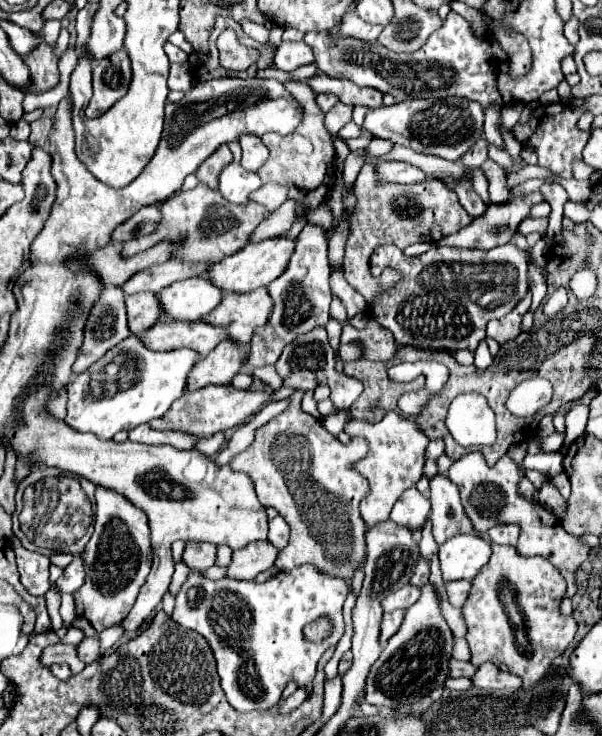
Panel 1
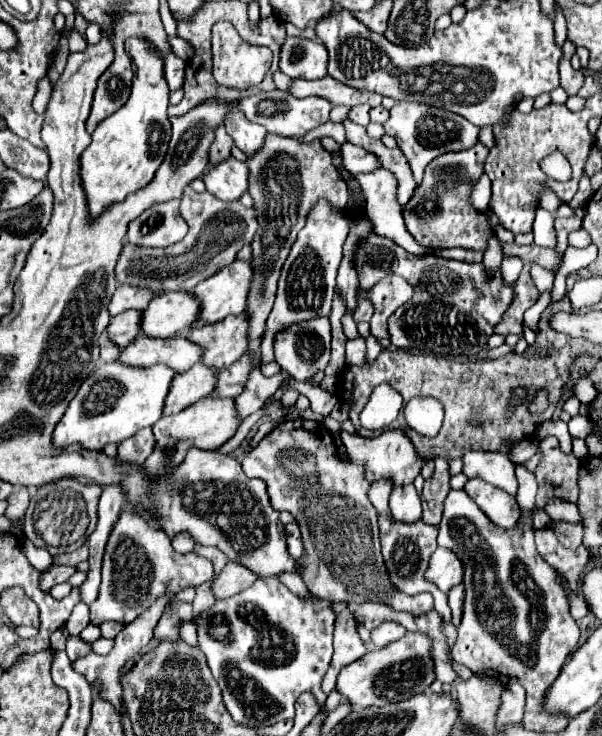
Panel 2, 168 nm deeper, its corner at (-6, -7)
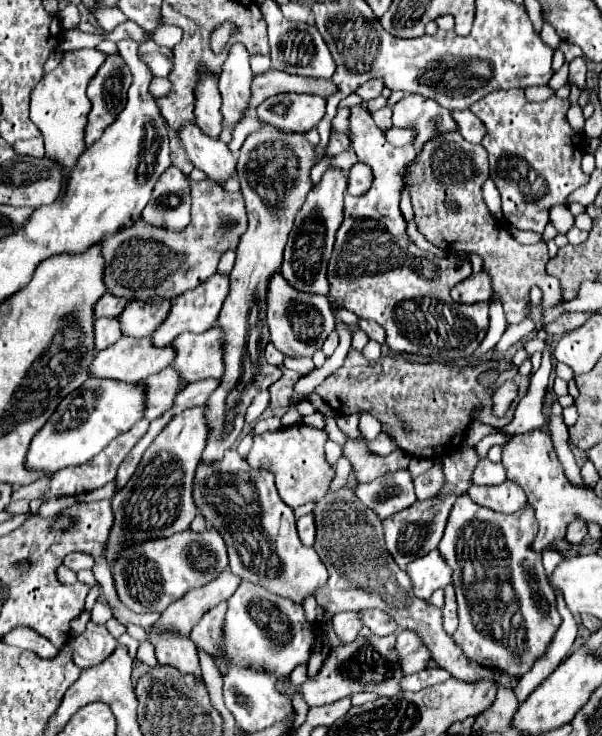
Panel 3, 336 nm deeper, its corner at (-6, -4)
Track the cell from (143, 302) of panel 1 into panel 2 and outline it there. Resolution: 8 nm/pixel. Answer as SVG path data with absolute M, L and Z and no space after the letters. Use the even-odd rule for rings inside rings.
M127 310L121 312L119 316L115 316L111 320L111 324L107 326L109 338L115 340L115 344L119 344L121 348L125 348L127 344L131 344L137 334L141 332L141 310Z

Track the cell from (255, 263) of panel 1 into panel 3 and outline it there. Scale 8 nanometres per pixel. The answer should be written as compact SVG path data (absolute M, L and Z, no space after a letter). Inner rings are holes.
M215 273L203 285L199 285L193 291L187 291L187 293L179 295L177 299L173 299L171 311L169 311L167 319L163 321L163 325L159 325L159 329L155 329L155 333L151 335L151 343L155 347L167 347L183 331L205 333L207 329L211 329L219 317L219 311L221 311L225 297L227 297L227 289L229 289L229 277Z

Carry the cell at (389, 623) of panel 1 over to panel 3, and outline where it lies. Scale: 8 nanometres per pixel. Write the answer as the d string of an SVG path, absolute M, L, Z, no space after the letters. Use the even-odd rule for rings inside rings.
M371 609L371 611L359 611L359 619L363 625L367 625L375 635L391 635L395 633L397 625L391 621L391 617L387 617L387 613L379 613L379 609Z

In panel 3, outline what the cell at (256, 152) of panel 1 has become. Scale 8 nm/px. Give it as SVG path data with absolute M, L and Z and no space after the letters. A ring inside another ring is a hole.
M235 43L229 49L229 57L223 63L223 71L219 77L219 91L223 97L223 125L233 127L243 117L243 109L247 107L249 85L253 71L249 67L249 53L245 45Z

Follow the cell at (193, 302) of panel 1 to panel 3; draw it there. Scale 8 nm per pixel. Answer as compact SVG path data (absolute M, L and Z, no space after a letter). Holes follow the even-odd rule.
M153 297L149 301L131 301L125 305L123 313L117 317L121 333L127 337L149 337L169 313L171 301L163 297Z

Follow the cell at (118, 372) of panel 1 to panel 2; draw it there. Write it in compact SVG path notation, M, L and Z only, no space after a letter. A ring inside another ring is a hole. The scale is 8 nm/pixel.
M119 360L97 366L95 372L81 384L77 396L69 402L63 420L53 432L55 446L69 446L73 442L85 448L99 450L111 442L123 442L141 428L153 426L165 408L165 398L171 390L171 382L177 372L165 364L149 368L135 368Z

